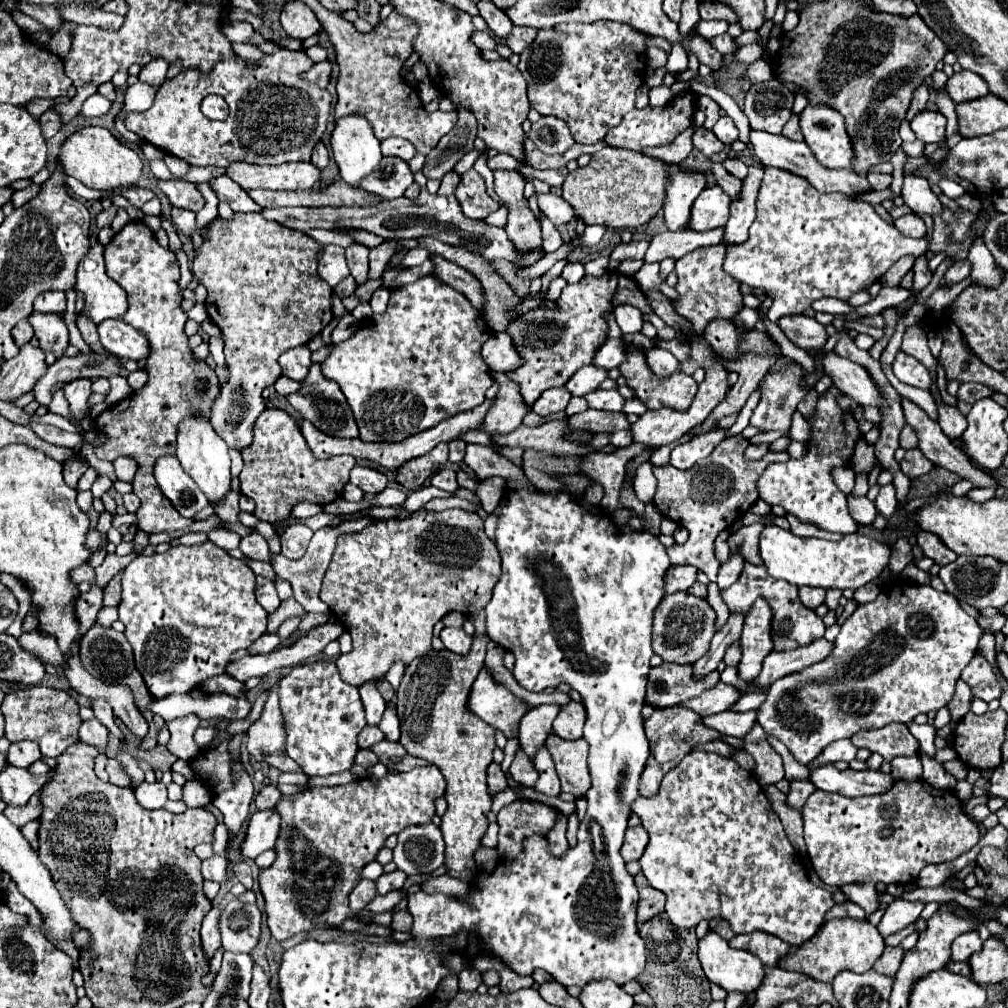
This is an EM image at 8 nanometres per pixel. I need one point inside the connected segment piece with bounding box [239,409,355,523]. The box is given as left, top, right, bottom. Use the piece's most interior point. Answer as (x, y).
(280, 470)

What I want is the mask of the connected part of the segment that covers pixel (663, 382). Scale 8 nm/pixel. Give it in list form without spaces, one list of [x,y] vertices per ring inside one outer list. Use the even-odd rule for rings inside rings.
[[[629,347],[627,361],[619,367],[621,375],[627,377],[627,385],[635,389],[635,395],[649,407],[661,409],[671,407],[677,411],[689,409],[699,385],[685,373],[673,373],[671,377],[659,379],[645,365],[645,353]]]

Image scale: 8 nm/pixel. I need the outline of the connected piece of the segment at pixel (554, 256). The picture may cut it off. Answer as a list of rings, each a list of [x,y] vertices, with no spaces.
[[[575,237],[575,239],[571,241],[569,247],[559,247],[555,253],[545,253],[545,255],[537,261],[537,265],[529,265],[529,267],[519,269],[519,271],[517,271],[517,277],[519,277],[519,279],[535,279],[535,277],[543,277],[543,275],[545,275],[559,259],[565,259],[565,257],[567,257],[567,251],[569,251],[569,249],[573,249],[573,247],[577,247],[577,245],[581,245],[579,237]]]

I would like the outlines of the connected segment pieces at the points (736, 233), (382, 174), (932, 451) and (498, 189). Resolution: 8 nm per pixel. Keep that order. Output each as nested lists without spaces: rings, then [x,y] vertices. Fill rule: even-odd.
[[[763,165],[749,167],[749,175],[743,179],[741,195],[737,195],[737,201],[731,203],[731,217],[725,225],[725,237],[723,237],[725,245],[747,241],[747,231],[755,221],[755,199],[763,173],[765,173]]]
[[[383,157],[379,169],[361,183],[361,189],[375,193],[383,199],[397,199],[403,197],[405,189],[411,183],[413,173],[407,161],[401,161],[399,157]]]
[[[903,399],[903,413],[905,413],[907,423],[917,431],[919,449],[923,451],[923,455],[929,461],[933,461],[935,465],[941,465],[941,467],[957,473],[959,477],[971,481],[979,489],[983,489],[983,487],[999,489],[1001,487],[997,479],[993,479],[983,469],[977,469],[969,461],[969,457],[965,457],[965,453],[961,453],[961,449],[957,449],[957,445],[951,443],[945,437],[941,427],[933,419],[929,419],[923,409],[919,409],[909,399]]]
[[[519,171],[495,173],[495,193],[509,209],[505,231],[511,243],[515,245],[519,257],[525,257],[525,253],[531,253],[531,249],[539,249],[539,253],[543,253],[541,223],[529,209],[523,189],[525,189],[525,179]]]

